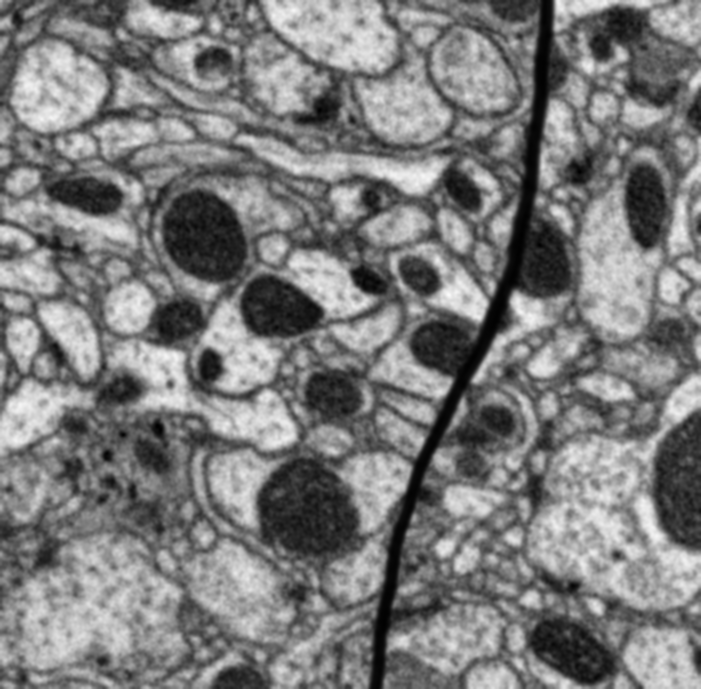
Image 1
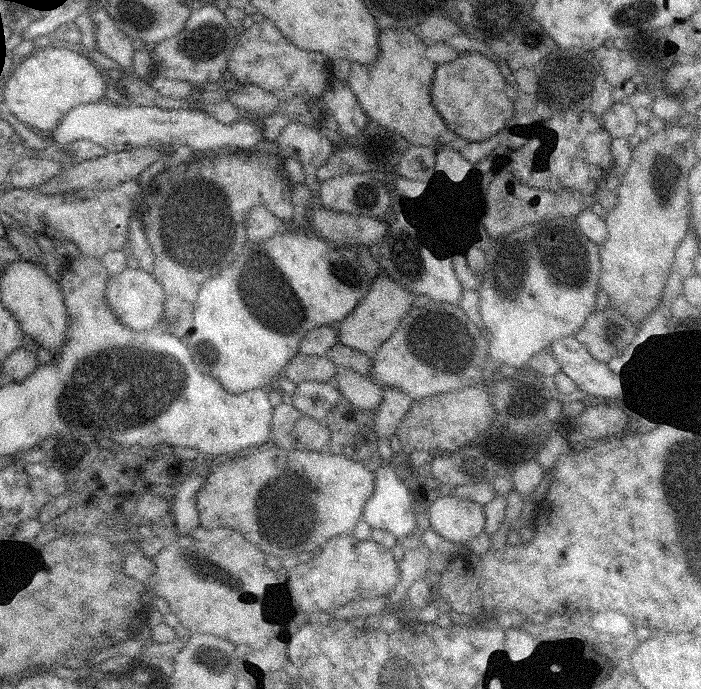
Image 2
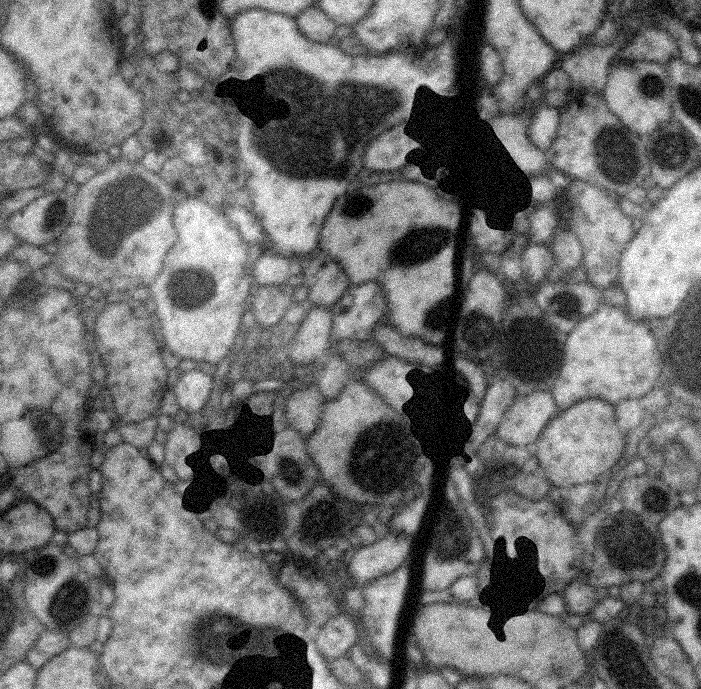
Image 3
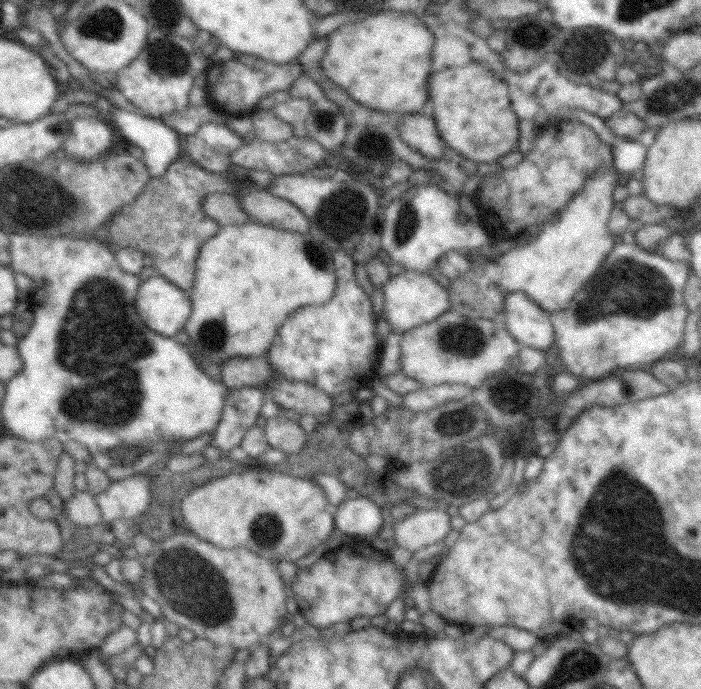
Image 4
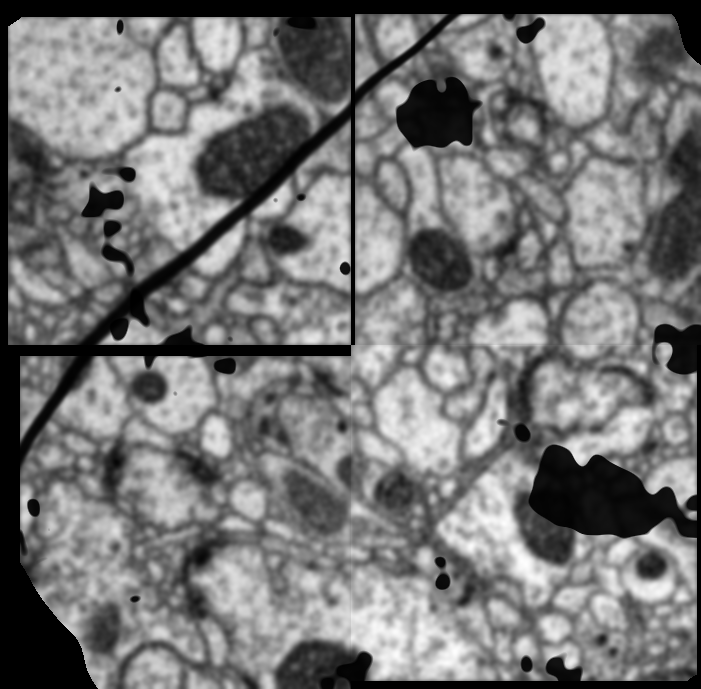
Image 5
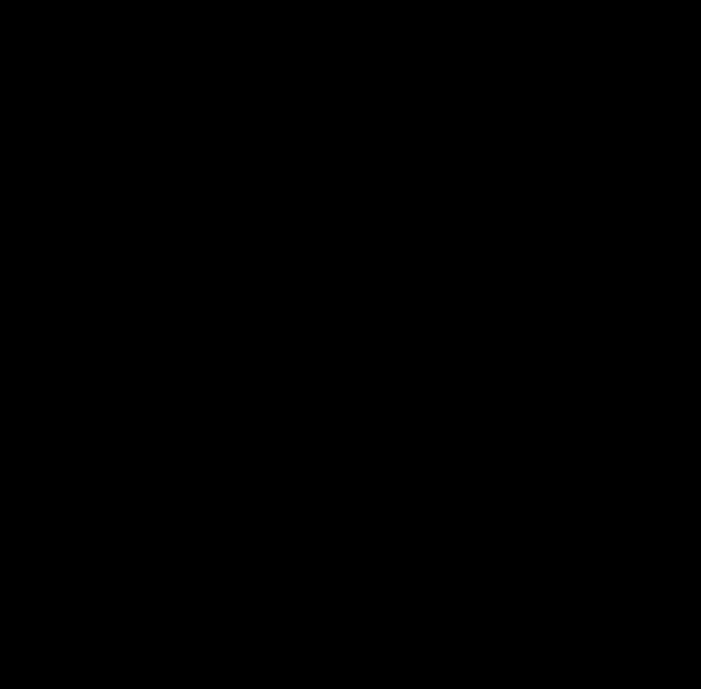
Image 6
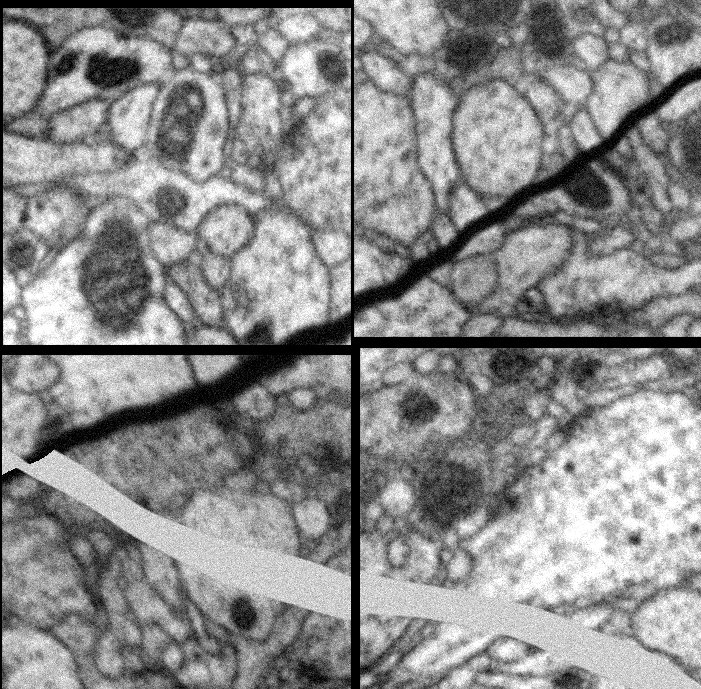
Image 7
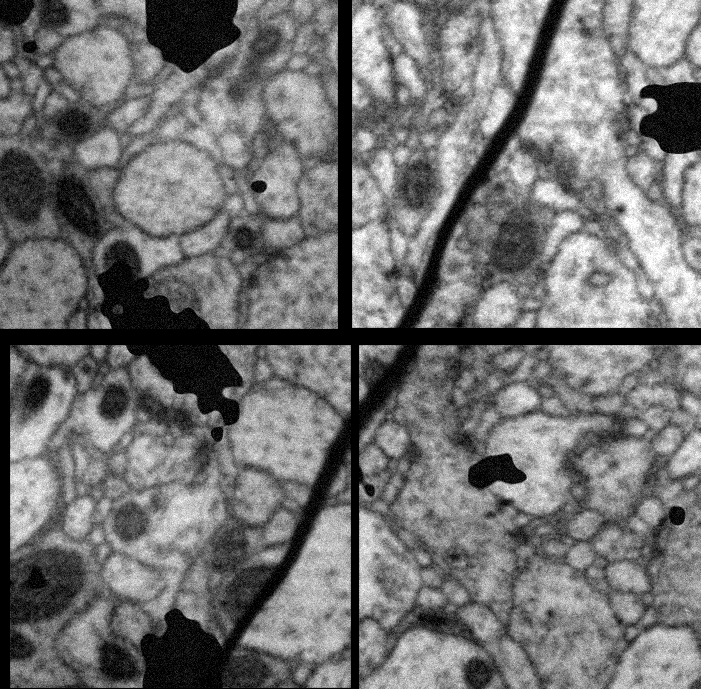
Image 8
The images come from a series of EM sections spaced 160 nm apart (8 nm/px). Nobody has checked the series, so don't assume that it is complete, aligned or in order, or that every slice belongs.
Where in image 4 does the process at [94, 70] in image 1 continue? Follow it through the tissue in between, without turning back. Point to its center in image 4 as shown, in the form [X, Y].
[2, 78]

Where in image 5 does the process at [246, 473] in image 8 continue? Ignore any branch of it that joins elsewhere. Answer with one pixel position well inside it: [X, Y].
[390, 181]

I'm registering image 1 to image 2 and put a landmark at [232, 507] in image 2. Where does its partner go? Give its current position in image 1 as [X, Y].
[246, 507]

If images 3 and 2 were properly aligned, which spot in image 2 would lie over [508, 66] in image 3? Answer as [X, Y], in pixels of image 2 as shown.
[94, 137]

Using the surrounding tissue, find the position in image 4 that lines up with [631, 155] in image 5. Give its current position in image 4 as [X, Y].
[345, 2]

